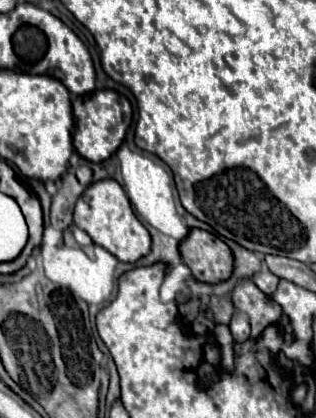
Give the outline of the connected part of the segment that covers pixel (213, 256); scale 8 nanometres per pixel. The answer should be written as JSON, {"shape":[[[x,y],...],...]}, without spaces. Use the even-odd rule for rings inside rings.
{"shape":[[[191,229],[179,243],[179,253],[193,277],[203,283],[221,283],[233,271],[231,249],[203,229]]]}

